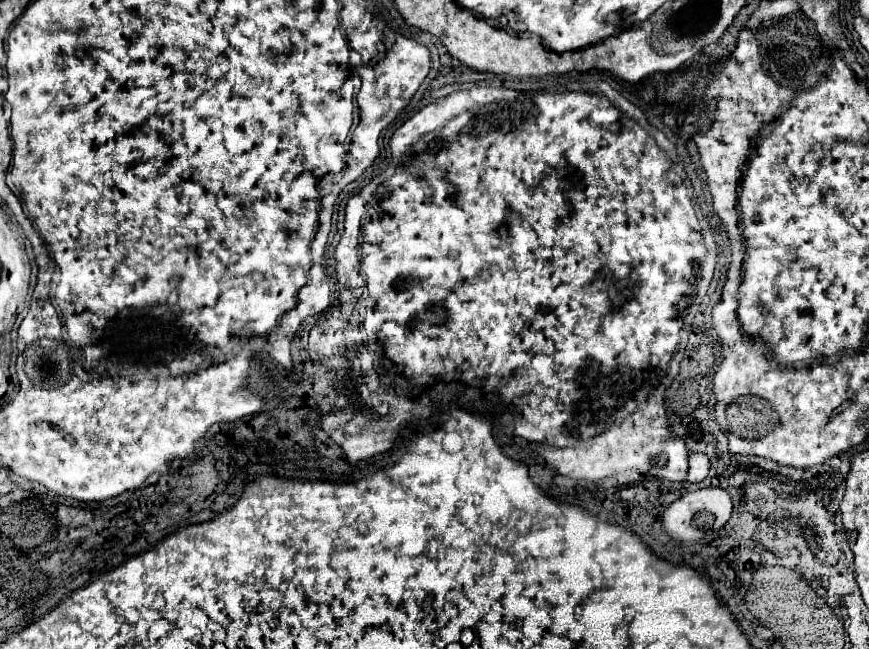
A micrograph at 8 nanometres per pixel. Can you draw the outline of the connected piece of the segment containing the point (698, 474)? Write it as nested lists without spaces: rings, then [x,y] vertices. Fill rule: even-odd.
[[[689,452],[689,470],[687,470],[687,480],[689,482],[701,482],[709,474],[709,458],[701,452]]]

